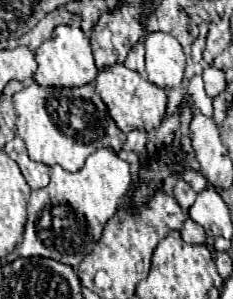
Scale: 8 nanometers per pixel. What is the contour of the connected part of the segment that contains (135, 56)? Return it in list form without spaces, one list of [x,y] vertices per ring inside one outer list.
[[[137,43],[137,45],[129,51],[129,55],[127,55],[127,59],[125,59],[125,67],[137,71],[139,75],[145,75],[145,45],[143,45],[143,43]]]

